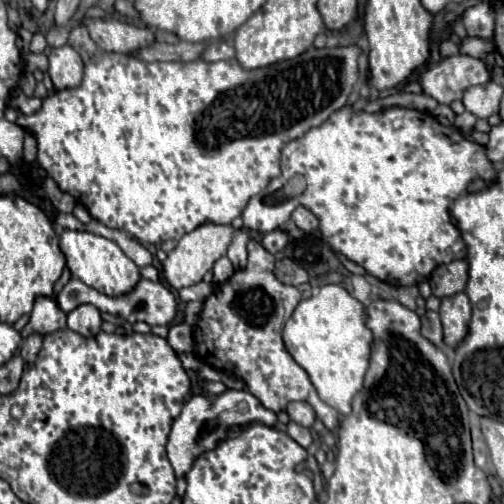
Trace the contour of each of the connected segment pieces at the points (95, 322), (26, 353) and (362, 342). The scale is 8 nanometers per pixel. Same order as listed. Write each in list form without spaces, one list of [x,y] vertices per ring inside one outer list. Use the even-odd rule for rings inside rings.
[[[81,304],[67,314],[67,326],[81,336],[95,336],[101,330],[101,314],[91,304]]]
[[[39,334],[29,336],[29,338],[23,342],[23,346],[21,346],[21,356],[23,356],[23,360],[29,362],[29,364],[33,364],[39,348],[41,348],[41,336],[39,336]]]
[[[327,284],[317,296],[301,300],[283,328],[283,342],[293,360],[309,374],[319,398],[339,414],[351,412],[351,402],[363,388],[363,376],[369,368],[371,330],[365,326],[365,306],[343,286]]]

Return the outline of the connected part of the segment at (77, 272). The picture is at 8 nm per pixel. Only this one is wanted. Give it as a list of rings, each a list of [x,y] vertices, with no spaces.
[[[65,230],[61,234],[59,244],[61,244],[61,250],[65,252],[67,266],[69,266],[71,274],[77,276],[87,286],[95,288],[97,292],[105,294],[105,296],[111,296],[111,298],[125,296],[141,280],[137,264],[133,260],[129,260],[125,256],[125,252],[113,240],[107,240],[103,236],[95,236],[95,234],[89,234],[89,232],[69,232],[69,230]]]

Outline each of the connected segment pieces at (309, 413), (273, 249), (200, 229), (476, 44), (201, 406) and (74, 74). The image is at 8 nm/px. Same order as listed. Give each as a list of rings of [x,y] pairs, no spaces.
[[[289,402],[287,414],[293,422],[297,422],[301,426],[307,426],[307,428],[315,422],[315,412],[307,402]]]
[[[277,228],[277,230],[273,230],[273,232],[267,232],[267,234],[263,234],[263,238],[261,238],[261,244],[263,244],[271,254],[281,252],[287,242],[289,242],[289,234],[287,234],[285,230],[281,230],[281,228]]]
[[[205,222],[201,226],[197,226],[195,230],[187,232],[177,248],[173,252],[169,252],[167,260],[163,262],[163,274],[165,274],[165,280],[175,288],[183,288],[183,286],[193,286],[197,284],[215,264],[217,258],[225,256],[227,254],[227,248],[231,244],[231,238],[233,238],[233,232],[235,228],[231,224],[213,224],[213,222]]]
[[[467,36],[467,38],[463,38],[463,40],[461,40],[459,50],[461,50],[463,54],[467,54],[467,56],[483,58],[483,60],[485,60],[485,56],[487,56],[487,54],[495,52],[495,48],[493,48],[493,46],[495,46],[495,44],[493,44],[493,40],[483,40],[483,38],[471,38],[471,36]]]
[[[225,390],[221,394],[209,396],[209,394],[195,394],[191,400],[183,406],[181,414],[173,420],[169,442],[167,442],[167,456],[173,464],[173,470],[177,478],[183,478],[195,458],[199,458],[203,452],[213,450],[221,440],[227,438],[231,428],[245,428],[249,424],[267,424],[275,426],[277,414],[267,410],[251,392],[247,390]]]
[[[69,46],[53,48],[49,54],[49,76],[57,90],[75,88],[83,80],[83,62],[81,56]]]

